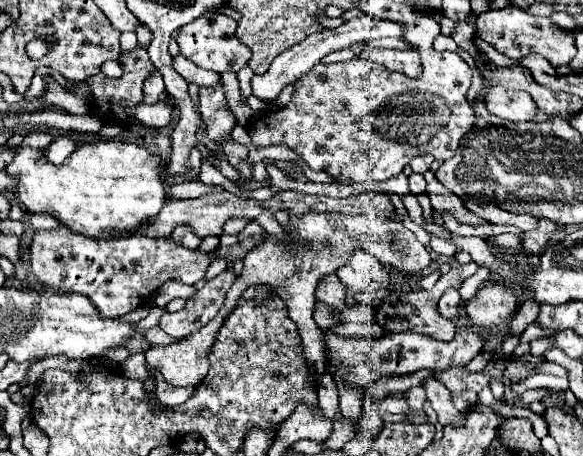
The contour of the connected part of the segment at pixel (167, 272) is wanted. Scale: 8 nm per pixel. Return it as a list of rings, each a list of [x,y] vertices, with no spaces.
[[[59,225],[57,229],[41,229],[33,233],[29,247],[29,263],[35,277],[45,285],[57,285],[93,299],[93,305],[105,317],[121,317],[137,309],[145,299],[155,293],[165,281],[177,279],[195,285],[205,277],[215,259],[237,261],[245,259],[249,251],[259,247],[265,237],[249,237],[229,247],[217,247],[213,257],[199,249],[187,249],[171,237],[145,237],[129,235],[121,239],[89,239]]]

